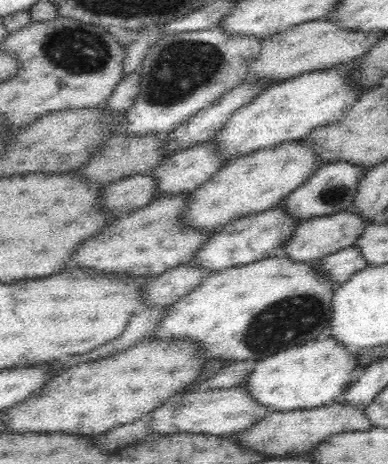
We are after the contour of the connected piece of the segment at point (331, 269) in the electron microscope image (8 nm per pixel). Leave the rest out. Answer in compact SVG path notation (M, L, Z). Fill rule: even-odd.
M356 247L345 248L316 261L318 273L340 285L356 272L368 267L368 263L364 262L364 255L360 255L360 249Z

